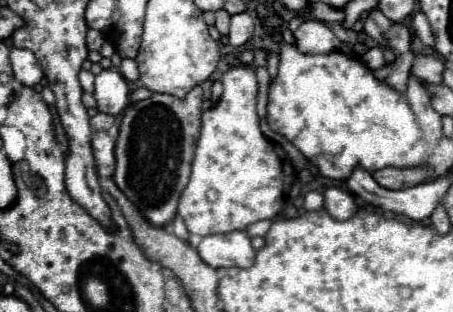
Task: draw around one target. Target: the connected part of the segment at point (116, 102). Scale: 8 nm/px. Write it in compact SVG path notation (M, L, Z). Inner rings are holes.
M102 70L96 76L94 98L98 112L118 116L130 102L130 90L118 70Z

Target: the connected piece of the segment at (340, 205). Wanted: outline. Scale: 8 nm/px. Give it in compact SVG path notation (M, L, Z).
M328 188L324 192L324 208L336 220L348 220L358 210L350 192L346 192L342 188Z

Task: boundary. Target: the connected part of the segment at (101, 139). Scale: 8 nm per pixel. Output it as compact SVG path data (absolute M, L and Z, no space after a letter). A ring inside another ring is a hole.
M96 132L92 138L92 150L98 166L114 166L114 138L106 132Z

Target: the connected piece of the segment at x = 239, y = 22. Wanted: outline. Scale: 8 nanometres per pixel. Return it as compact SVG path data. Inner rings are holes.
M246 12L234 14L232 22L230 22L230 34L228 34L230 46L234 46L234 48L244 46L252 38L252 34L254 34L254 22L252 22L252 18Z

